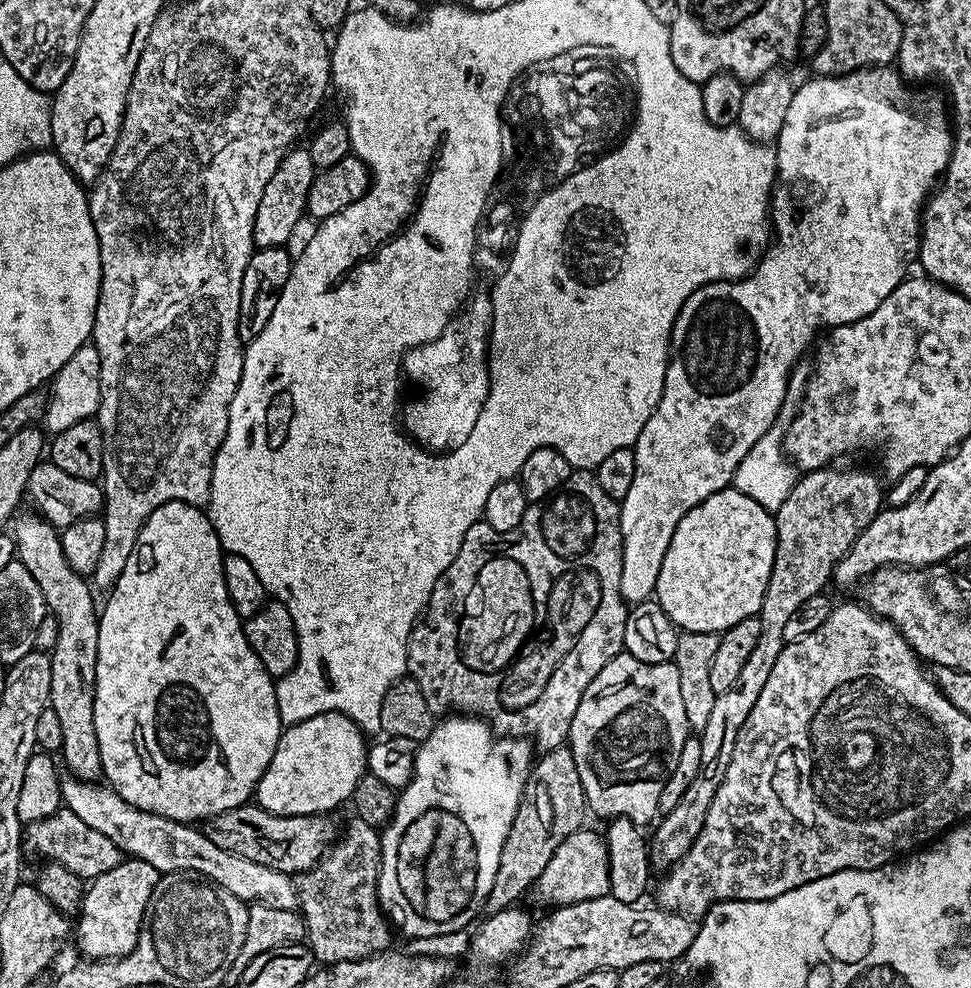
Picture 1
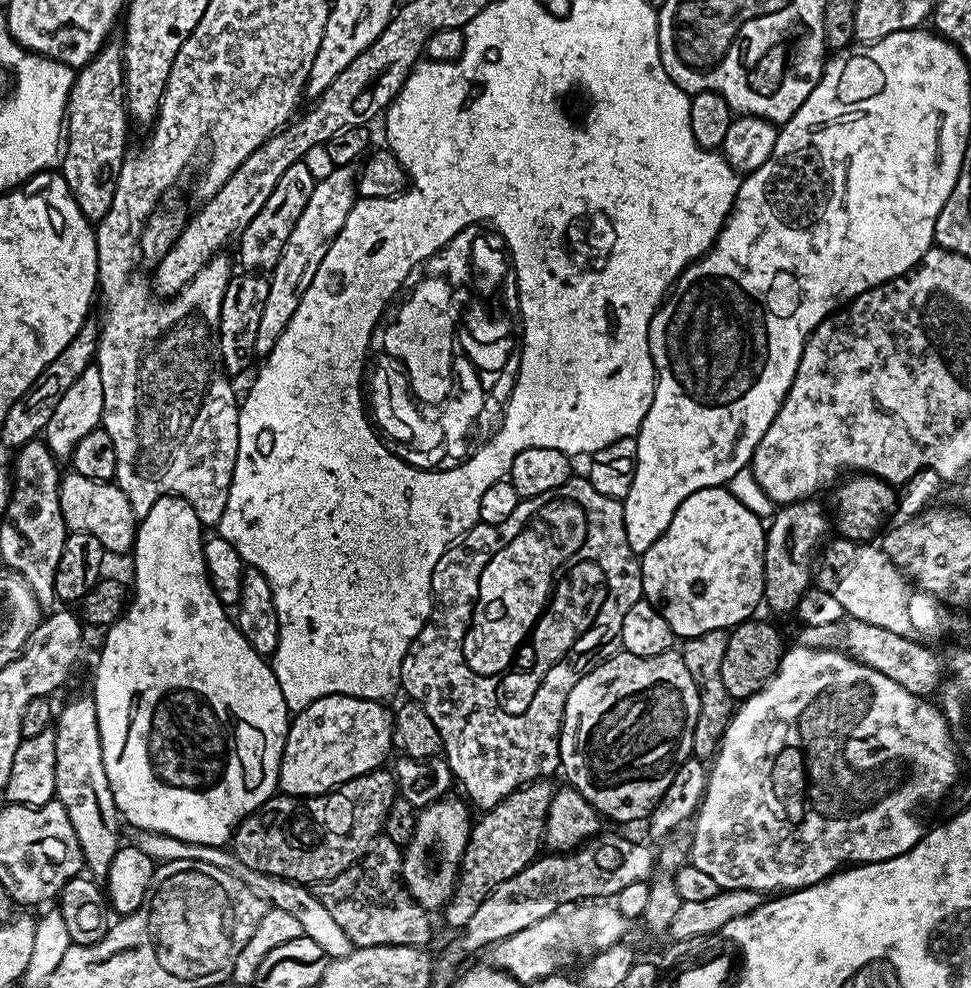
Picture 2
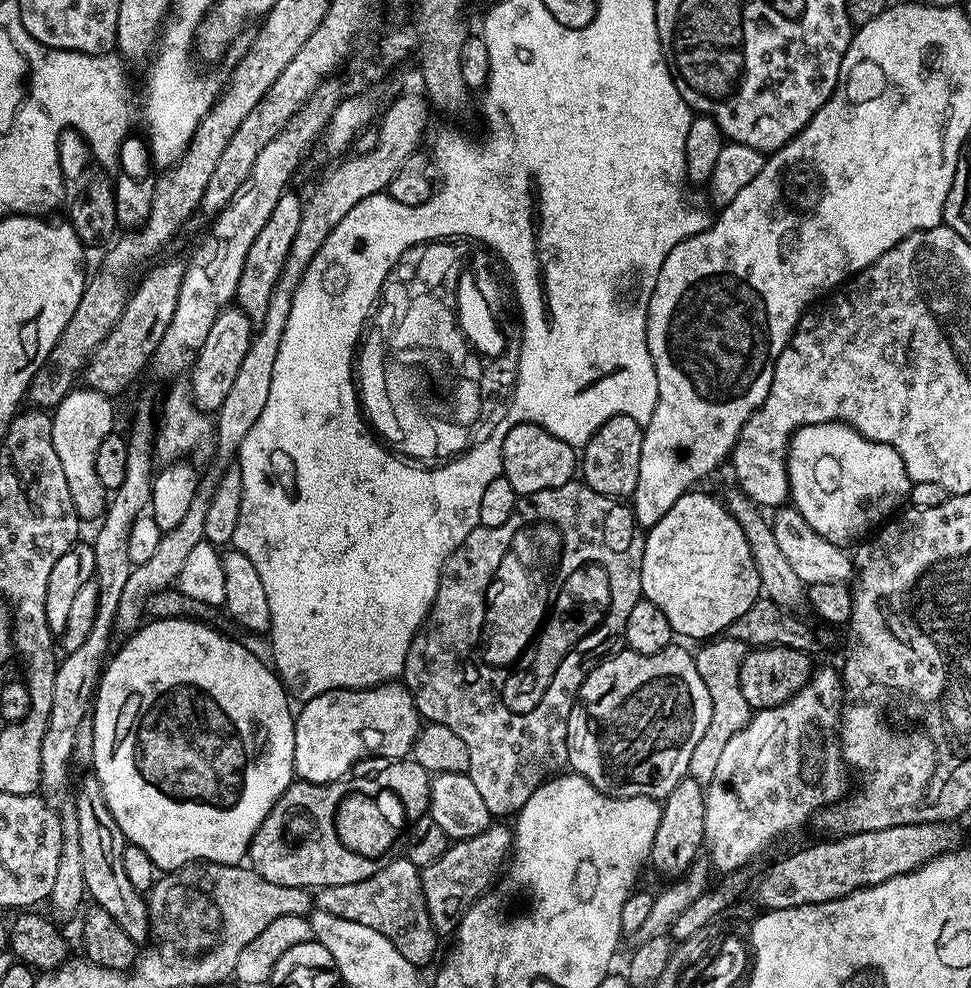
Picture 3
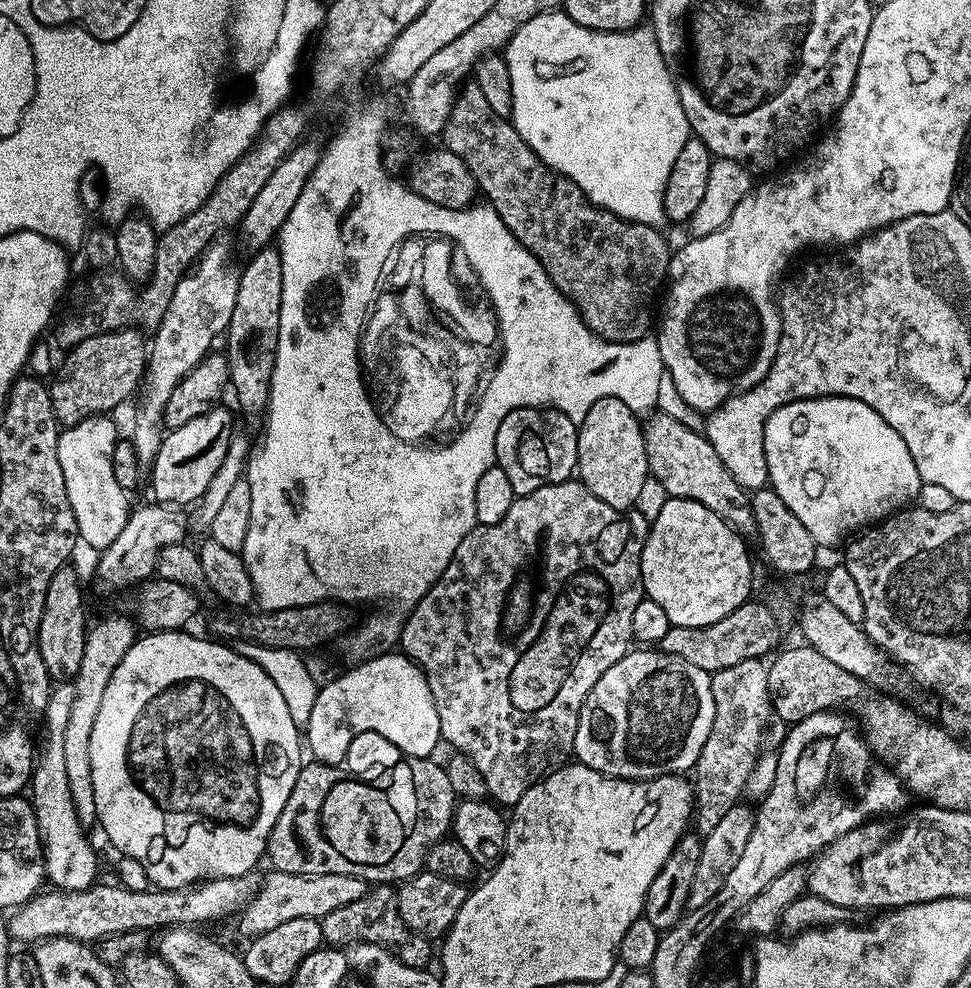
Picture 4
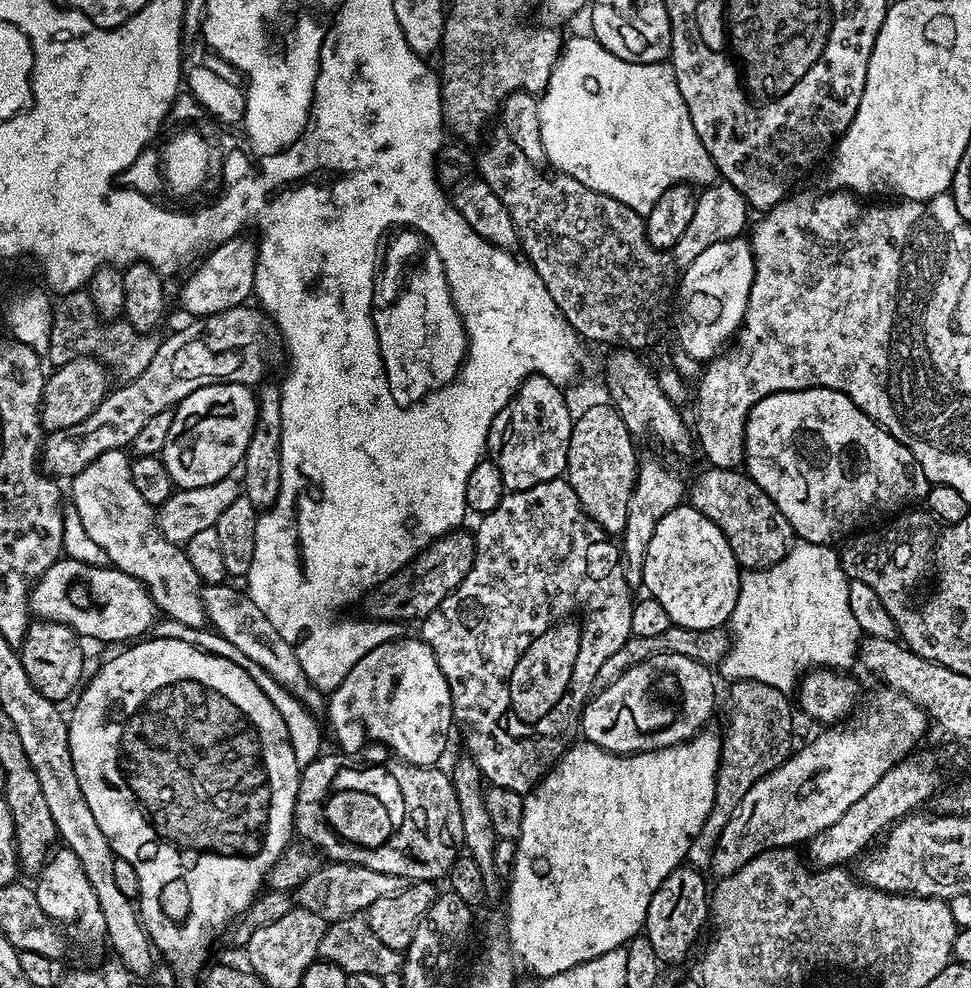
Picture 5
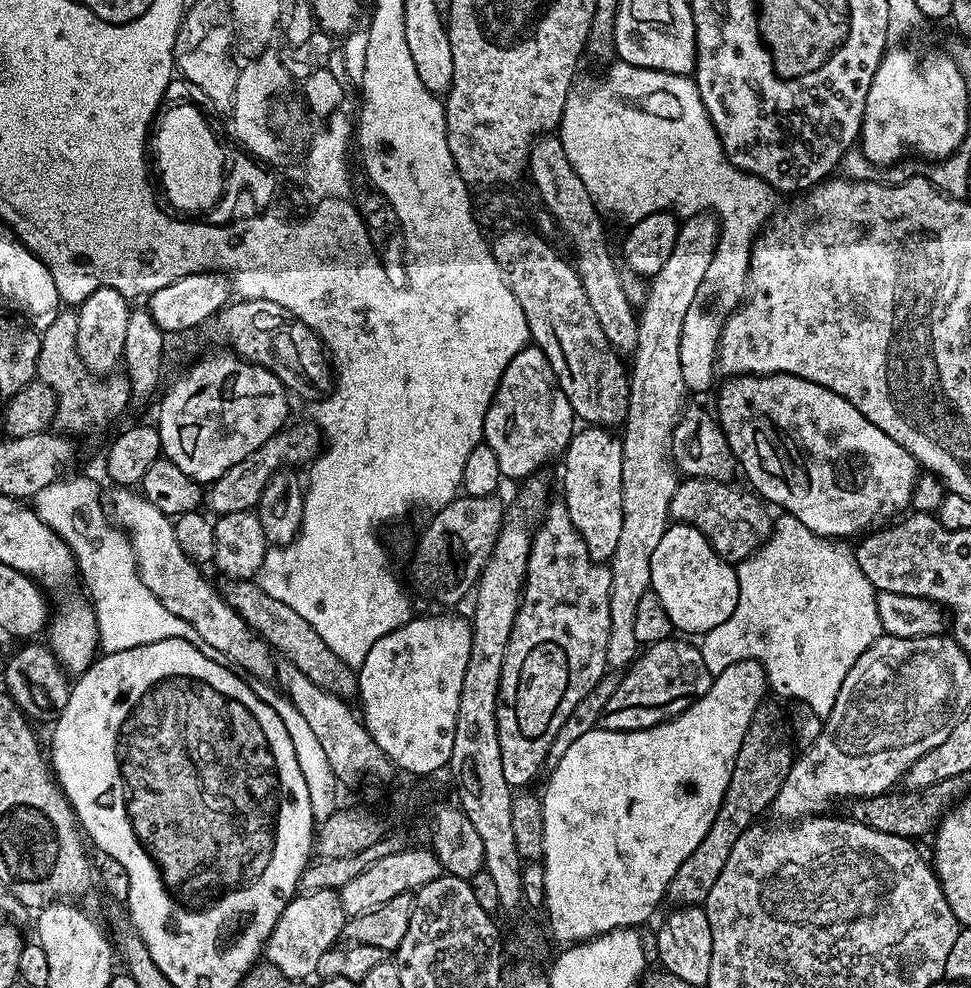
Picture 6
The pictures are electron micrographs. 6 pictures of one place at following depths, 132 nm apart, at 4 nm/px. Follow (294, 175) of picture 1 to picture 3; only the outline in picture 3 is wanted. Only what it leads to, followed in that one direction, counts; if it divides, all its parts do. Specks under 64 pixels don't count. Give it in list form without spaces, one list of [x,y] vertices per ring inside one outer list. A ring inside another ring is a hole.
[[[289,190],[282,194],[282,198],[278,198],[278,206],[274,206],[266,226],[258,230],[258,238],[254,238],[254,242],[250,245],[250,254],[246,254],[246,262],[242,266],[242,278],[238,278],[235,303],[254,322],[263,322],[266,318],[266,309],[270,307],[270,296],[274,294],[274,286],[290,254],[294,234],[298,234],[298,226],[302,222],[304,200],[296,197],[294,192]]]

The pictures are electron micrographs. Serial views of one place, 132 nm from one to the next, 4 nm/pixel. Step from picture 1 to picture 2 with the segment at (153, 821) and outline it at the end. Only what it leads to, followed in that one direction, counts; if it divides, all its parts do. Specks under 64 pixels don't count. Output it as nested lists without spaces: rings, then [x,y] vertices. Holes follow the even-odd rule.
[[[137,831],[135,835],[135,848],[142,850],[142,854],[146,854],[154,862],[169,864],[179,860],[201,860],[202,862],[210,862],[210,866],[218,866],[222,870],[233,872],[245,886],[257,892],[263,900],[267,900],[271,907],[278,910],[287,910],[302,925],[304,935],[314,938],[314,942],[318,942],[318,946],[322,946],[325,956],[335,958],[345,956],[352,951],[354,945],[351,938],[345,934],[342,926],[338,926],[338,922],[334,922],[334,918],[330,915],[330,910],[326,910],[326,906],[322,906],[322,902],[316,897],[316,893],[311,887],[296,884],[292,880],[283,880],[277,876],[267,876],[261,872],[250,870],[246,866],[242,866],[242,862],[237,856],[233,856],[231,851],[224,848],[211,848],[201,844],[182,842],[178,838],[170,838],[157,832]]]

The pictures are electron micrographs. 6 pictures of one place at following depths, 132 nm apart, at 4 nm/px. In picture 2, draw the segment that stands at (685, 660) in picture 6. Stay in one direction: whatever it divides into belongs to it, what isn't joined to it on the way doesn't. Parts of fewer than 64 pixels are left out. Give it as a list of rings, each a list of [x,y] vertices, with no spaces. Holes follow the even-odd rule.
[[[620,650],[618,654],[601,659],[595,666],[589,667],[581,676],[580,681],[570,690],[564,707],[564,724],[560,728],[560,768],[568,775],[567,783],[590,802],[599,815],[605,819],[612,818],[618,822],[645,821],[652,815],[657,802],[666,794],[670,782],[674,782],[674,774],[692,756],[694,742],[694,726],[700,713],[700,691],[696,688],[690,670],[686,670],[686,662],[679,651],[669,650],[657,656],[635,656]]]

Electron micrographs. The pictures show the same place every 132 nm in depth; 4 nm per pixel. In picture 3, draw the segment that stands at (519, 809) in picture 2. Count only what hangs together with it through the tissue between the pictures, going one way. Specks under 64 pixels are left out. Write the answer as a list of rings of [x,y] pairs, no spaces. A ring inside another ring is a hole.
[[[494,822],[482,834],[474,834],[474,838],[449,843],[446,854],[438,862],[430,862],[420,869],[426,910],[437,934],[455,933],[468,907],[491,889],[488,887],[499,878],[503,868],[505,871],[512,854],[513,829],[504,824],[507,823]]]

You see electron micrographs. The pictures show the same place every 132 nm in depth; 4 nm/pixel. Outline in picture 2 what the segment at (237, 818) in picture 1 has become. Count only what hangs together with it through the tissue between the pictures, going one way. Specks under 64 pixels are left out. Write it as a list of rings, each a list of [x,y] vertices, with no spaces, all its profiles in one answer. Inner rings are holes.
[[[377,770],[354,778],[320,796],[273,795],[232,833],[230,851],[246,866],[267,876],[315,886],[354,866],[384,830],[390,806],[398,798],[391,771]]]

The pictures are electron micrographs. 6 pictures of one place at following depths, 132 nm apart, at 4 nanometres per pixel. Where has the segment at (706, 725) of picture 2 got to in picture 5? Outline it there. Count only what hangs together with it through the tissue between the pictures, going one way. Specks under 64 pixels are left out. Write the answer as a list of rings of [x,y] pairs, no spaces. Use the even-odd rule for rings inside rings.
[[[739,680],[733,683],[730,689],[732,697],[729,698],[728,704],[732,707],[732,713],[728,716],[728,725],[725,726],[724,732],[722,731],[714,806],[710,806],[710,814],[706,822],[702,822],[702,830],[698,830],[698,834],[690,842],[688,851],[687,863],[701,870],[709,867],[719,835],[722,834],[730,816],[738,809],[739,802],[746,798],[746,790],[750,790],[750,786],[754,786],[754,782],[758,782],[766,774],[783,766],[794,751],[793,705],[785,693],[765,682],[752,680]]]

